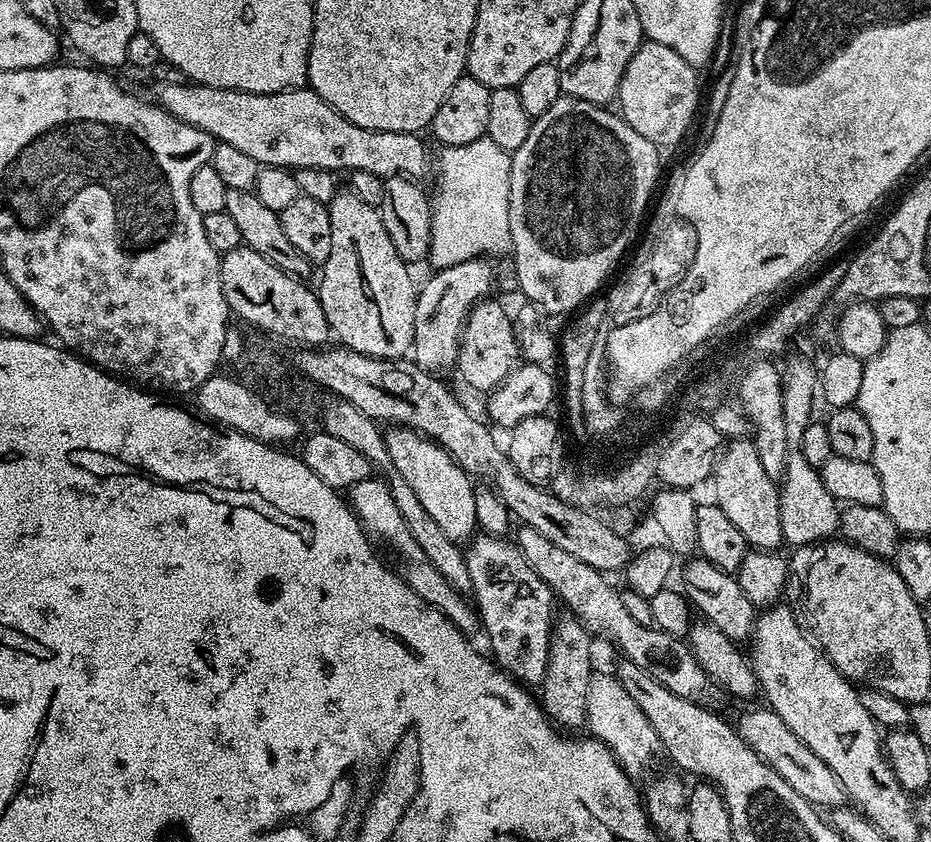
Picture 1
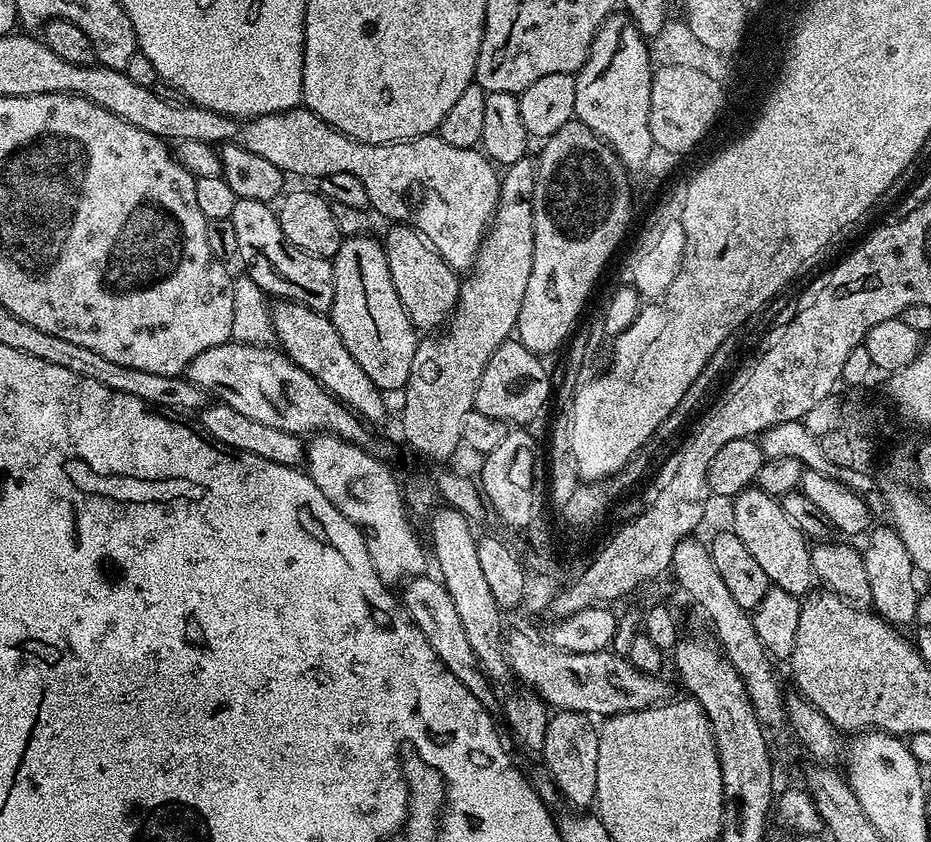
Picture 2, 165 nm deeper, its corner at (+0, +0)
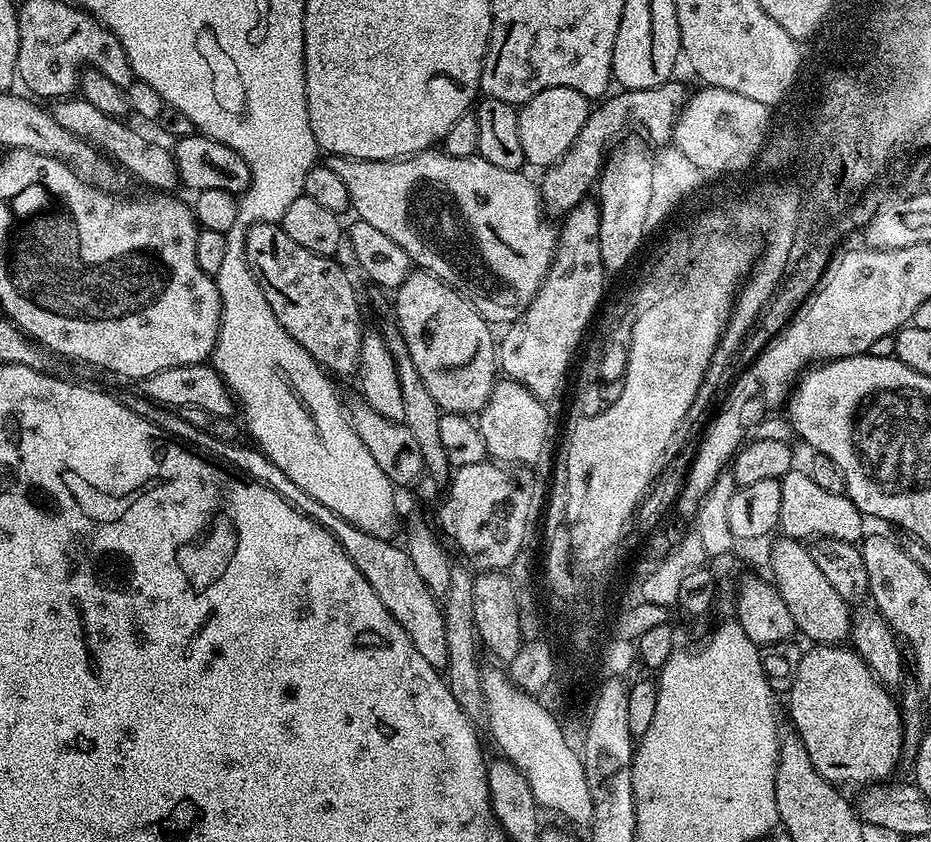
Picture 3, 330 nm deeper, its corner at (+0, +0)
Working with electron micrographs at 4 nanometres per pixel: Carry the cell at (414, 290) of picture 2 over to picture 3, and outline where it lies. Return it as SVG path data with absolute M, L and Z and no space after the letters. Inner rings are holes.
M423 270L408 273L402 286L395 289L394 305L396 321L400 325L401 334L405 336L414 366L438 408L445 413L462 416L473 414L472 412L482 413L498 379L498 344L495 339L492 341L493 329L488 321L458 289L445 280L439 280L434 273Z

